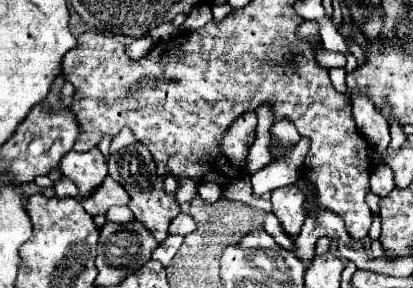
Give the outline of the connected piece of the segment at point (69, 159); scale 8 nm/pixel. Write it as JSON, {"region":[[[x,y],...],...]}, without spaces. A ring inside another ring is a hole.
{"region":[[[97,147],[85,153],[79,153],[79,151],[65,153],[59,163],[59,169],[65,177],[77,183],[81,197],[89,195],[95,187],[99,187],[103,177],[107,175],[105,155]]]}

